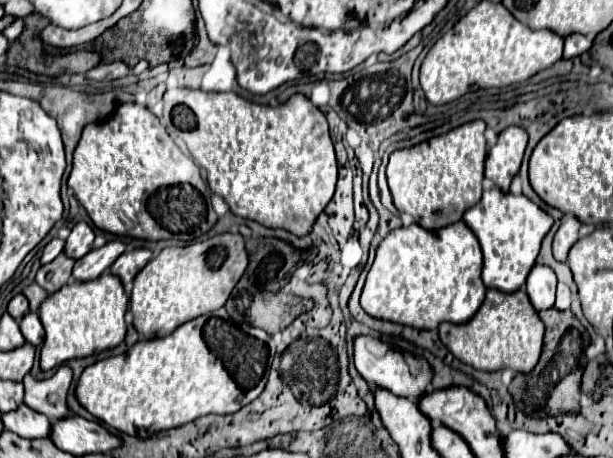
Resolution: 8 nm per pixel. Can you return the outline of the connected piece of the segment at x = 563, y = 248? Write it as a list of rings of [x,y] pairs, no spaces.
[[[564,214],[562,224],[554,236],[554,258],[560,262],[566,262],[570,248],[576,244],[578,240],[578,230],[580,230],[582,222],[578,218],[574,218],[572,214]]]

